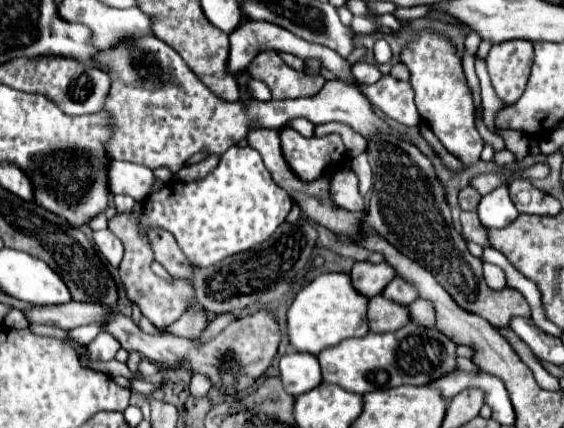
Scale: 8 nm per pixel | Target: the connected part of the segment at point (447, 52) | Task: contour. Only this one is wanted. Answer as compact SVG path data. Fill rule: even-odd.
M427 31L415 41L411 41L407 49L403 49L401 61L411 71L409 83L415 91L417 109L421 117L429 123L435 137L461 163L465 165L475 163L481 155L483 139L475 129L475 107L471 99L471 89L465 81L465 73L461 69L461 61L455 55L453 45L445 37Z

